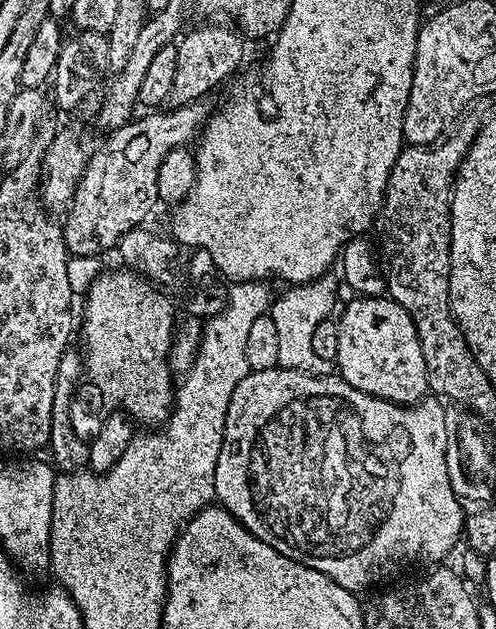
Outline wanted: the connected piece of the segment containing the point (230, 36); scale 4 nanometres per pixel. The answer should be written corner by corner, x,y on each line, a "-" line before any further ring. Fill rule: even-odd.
203,24
200,28
193,28
177,44
177,71
173,73
173,90
167,99
171,108
202,101
207,98
203,96
209,95
222,80
230,81
240,71
244,37
234,27
231,29
223,24

